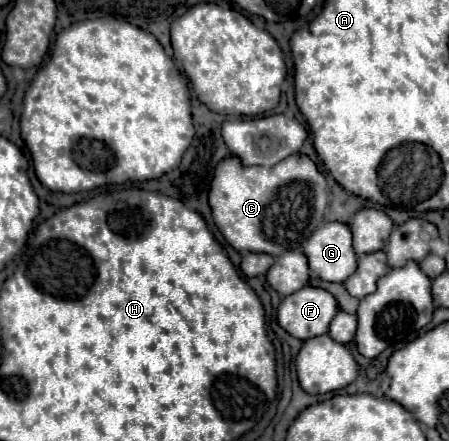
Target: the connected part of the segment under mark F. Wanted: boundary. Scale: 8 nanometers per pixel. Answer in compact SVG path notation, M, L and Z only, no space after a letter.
M306 286L290 296L286 296L280 306L278 306L278 324L292 336L300 338L300 340L308 340L310 336L320 336L328 332L328 326L334 318L334 314L338 312L338 302L336 298L322 290L322 288L314 288L314 286Z

